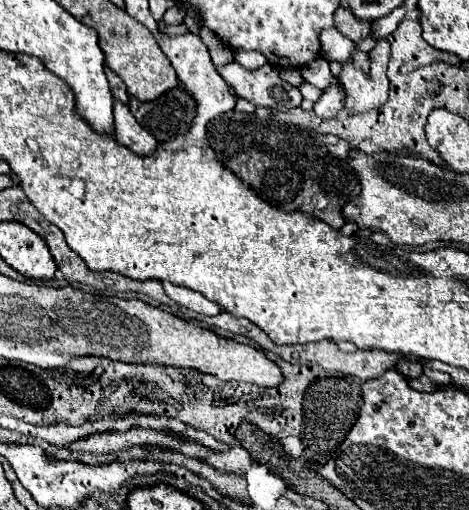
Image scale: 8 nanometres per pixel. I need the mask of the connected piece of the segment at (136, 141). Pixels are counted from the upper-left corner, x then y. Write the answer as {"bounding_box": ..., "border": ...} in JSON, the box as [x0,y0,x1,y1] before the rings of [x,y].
{"bounding_box":[114,100,158,156],"border":[[[116,100],[114,104],[114,124],[116,124],[116,140],[120,144],[124,144],[126,148],[130,148],[134,154],[138,156],[150,156],[158,150],[158,140],[144,130],[134,116],[130,114],[130,110]]]}

